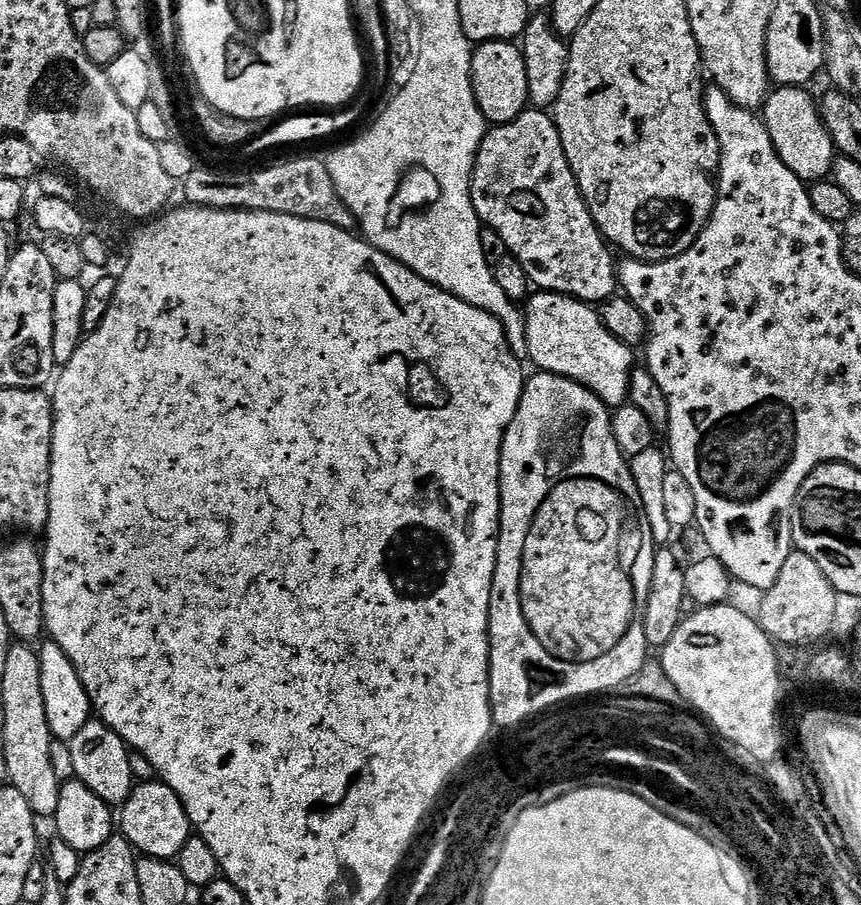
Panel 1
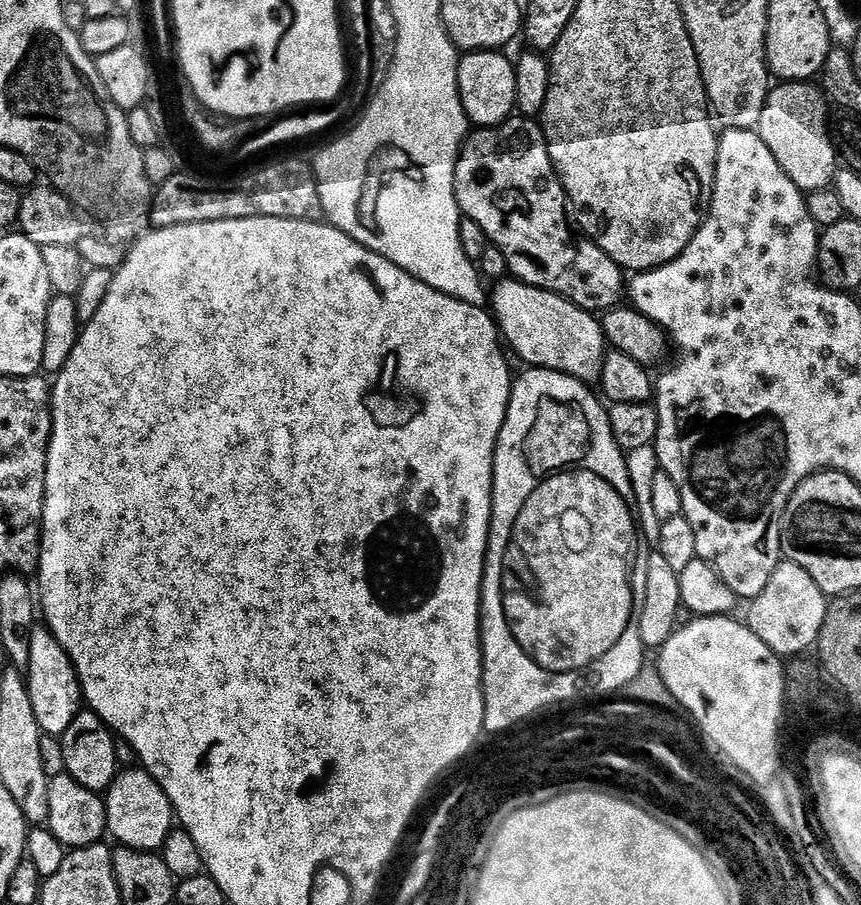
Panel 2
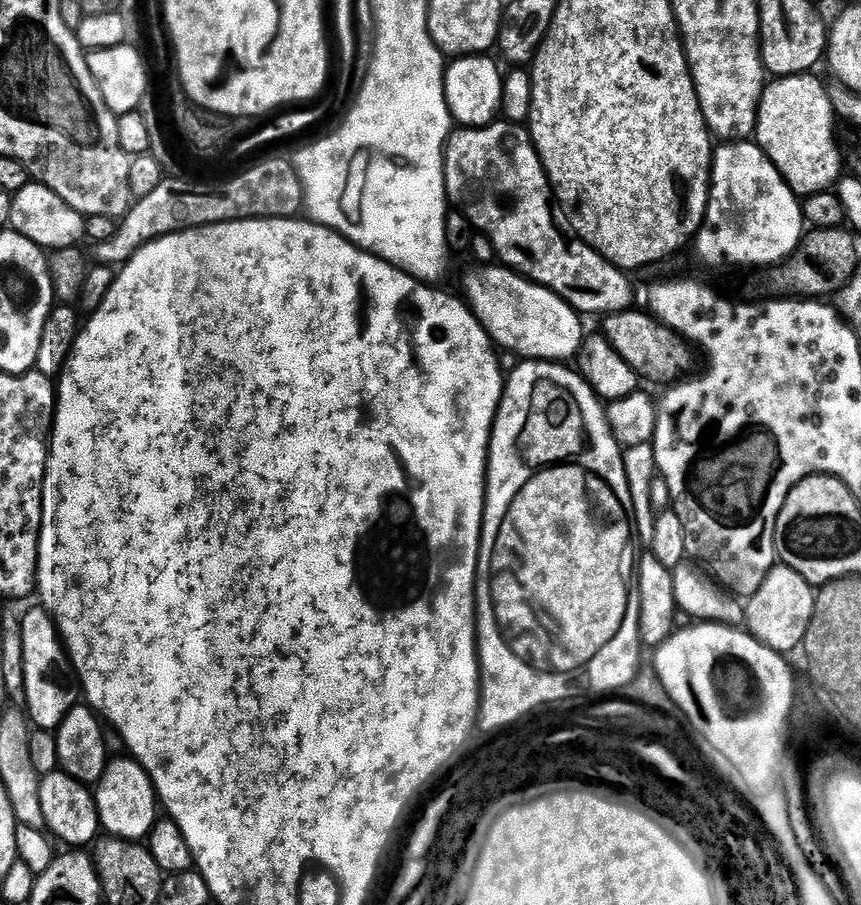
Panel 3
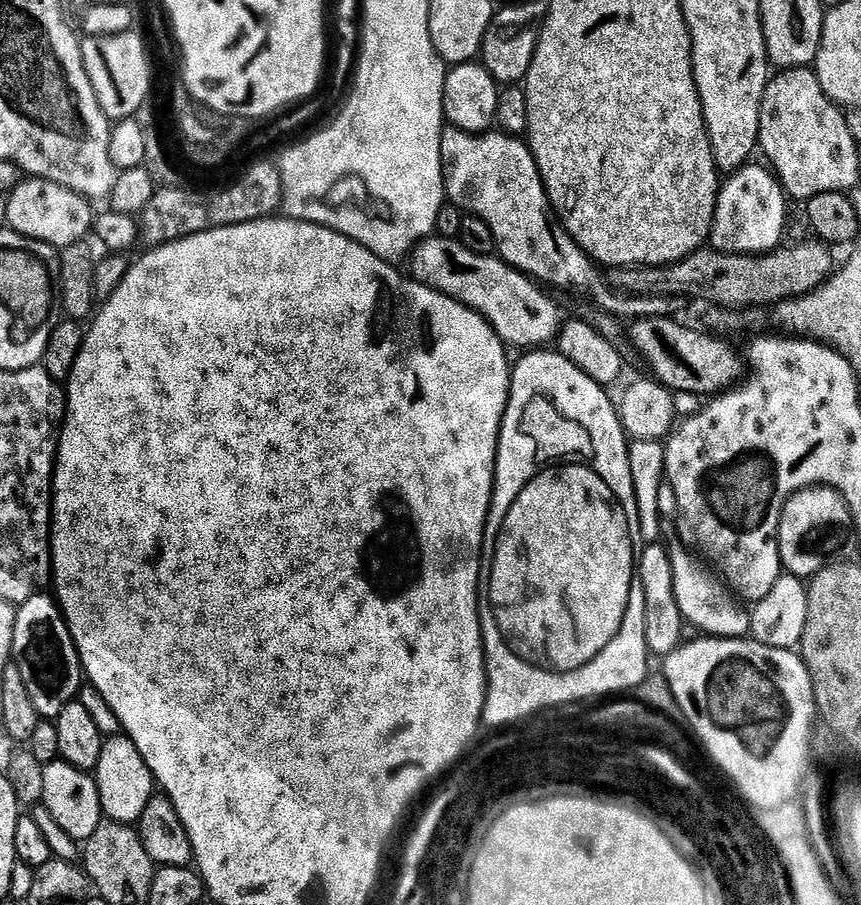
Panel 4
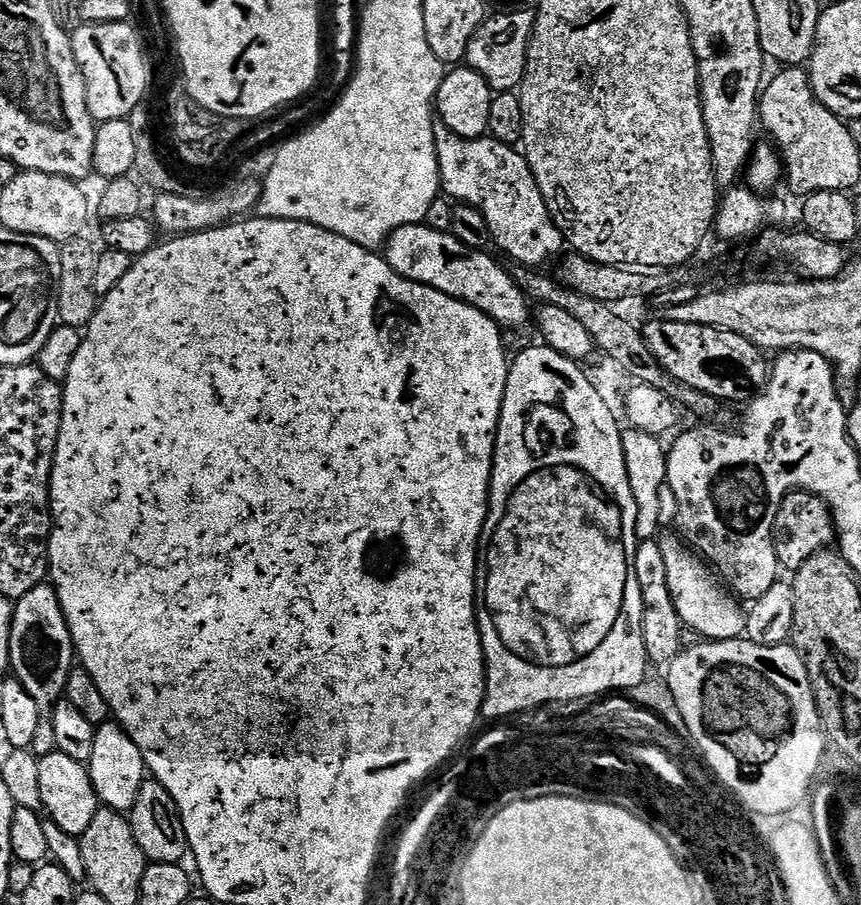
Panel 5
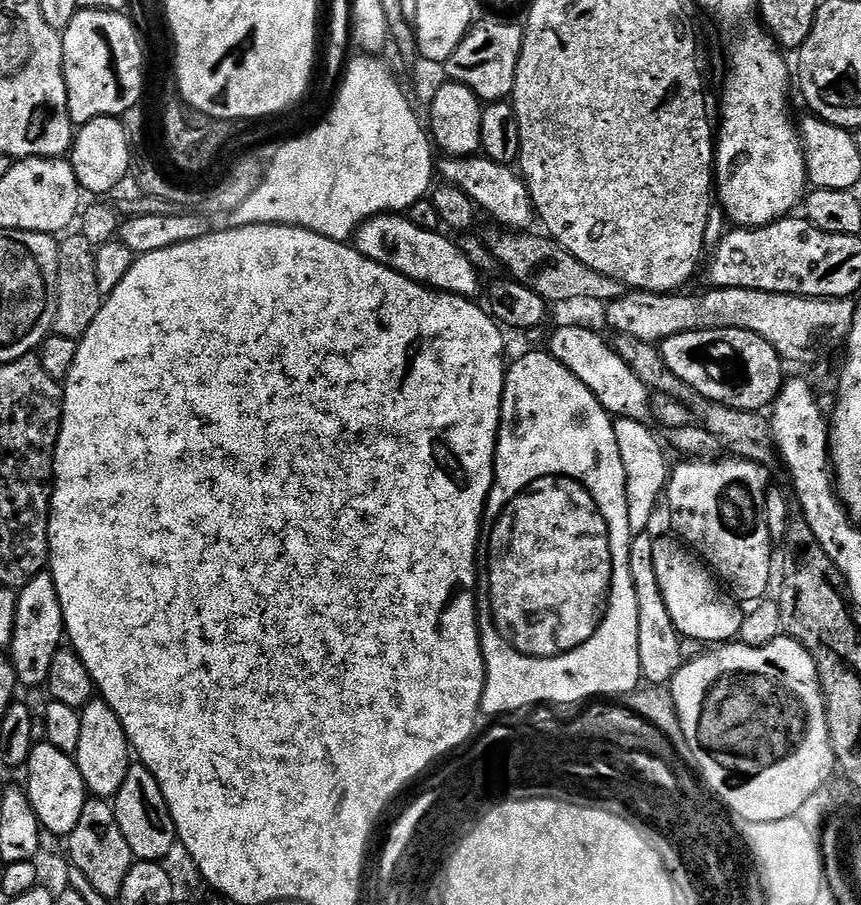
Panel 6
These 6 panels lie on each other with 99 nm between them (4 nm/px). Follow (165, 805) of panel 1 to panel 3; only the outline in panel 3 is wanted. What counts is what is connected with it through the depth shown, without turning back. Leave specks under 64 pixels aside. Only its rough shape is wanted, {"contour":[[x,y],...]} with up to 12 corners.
{"contour":[[113,759],[94,795],[103,831],[140,842],[158,819],[135,759]]}

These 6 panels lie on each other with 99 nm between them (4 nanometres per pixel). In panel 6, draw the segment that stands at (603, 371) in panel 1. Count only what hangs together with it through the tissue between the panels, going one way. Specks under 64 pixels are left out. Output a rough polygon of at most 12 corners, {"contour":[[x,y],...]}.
{"contour":[[400,214],[354,233],[363,256],[437,292],[475,297],[472,260]]}

